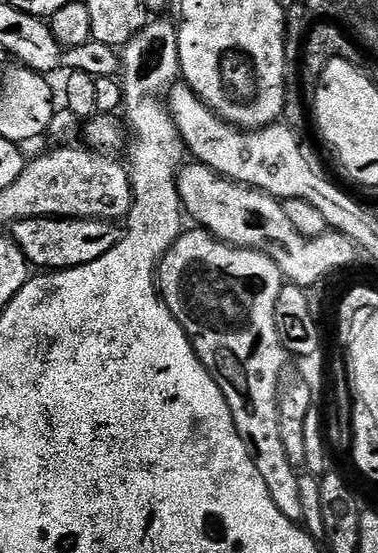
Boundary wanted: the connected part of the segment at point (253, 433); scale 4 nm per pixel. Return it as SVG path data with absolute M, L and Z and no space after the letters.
M204 229L192 230L186 230L176 239L157 264L157 290L161 300L165 302L165 308L189 334L199 361L207 369L207 373L211 373L215 385L219 385L231 409L235 429L239 437L243 437L243 445L247 445L251 461L255 461L255 469L259 469L267 484L271 501L275 501L275 506L279 513L283 513L283 517L300 521L303 517L303 500L299 498L301 475L298 468L287 461L283 437L279 437L277 394L281 392L283 376L286 374L285 362L290 362L291 359L289 352L279 341L279 332L275 330L275 301L279 301L283 276L275 261L271 261L271 257L267 257L262 251L231 247L228 243L214 239Z

